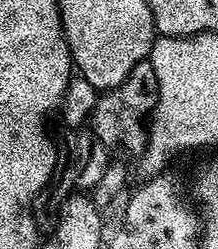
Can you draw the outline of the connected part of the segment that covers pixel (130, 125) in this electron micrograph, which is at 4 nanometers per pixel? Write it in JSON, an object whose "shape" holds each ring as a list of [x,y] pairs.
{"shape":[[[148,61],[135,65],[123,85],[115,85],[115,89],[98,94],[95,109],[87,120],[95,137],[99,137],[99,141],[103,141],[107,148],[122,147],[132,157],[139,156],[145,150],[147,116],[157,104],[158,89],[159,83],[155,81],[153,66]]]}

